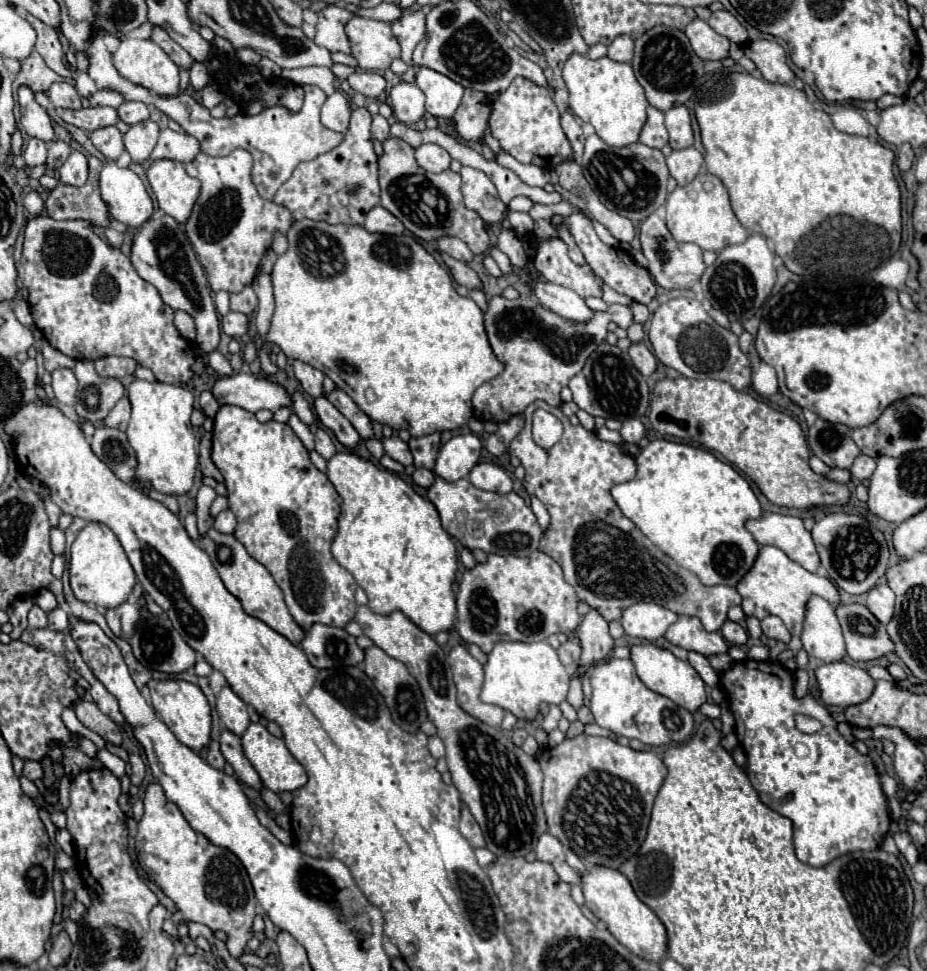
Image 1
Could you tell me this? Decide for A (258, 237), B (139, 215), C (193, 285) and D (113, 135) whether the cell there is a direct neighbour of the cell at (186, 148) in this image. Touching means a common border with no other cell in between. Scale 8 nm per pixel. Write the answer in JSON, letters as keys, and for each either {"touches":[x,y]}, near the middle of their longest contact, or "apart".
{"A":{"touches":[192,158]},"B":"apart","C":"apart","D":"apart"}

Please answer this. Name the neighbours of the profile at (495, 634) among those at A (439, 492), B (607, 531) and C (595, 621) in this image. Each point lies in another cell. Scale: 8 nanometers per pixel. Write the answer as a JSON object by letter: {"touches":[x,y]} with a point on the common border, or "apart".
{"A":{"touches":[512,554]},"B":{"touches":[562,572]},"C":{"touches":[578,624]}}

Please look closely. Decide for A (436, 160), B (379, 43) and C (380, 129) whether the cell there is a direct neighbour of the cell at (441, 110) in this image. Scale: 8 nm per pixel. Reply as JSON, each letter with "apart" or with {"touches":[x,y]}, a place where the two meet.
{"A":"apart","B":"apart","C":"apart"}

